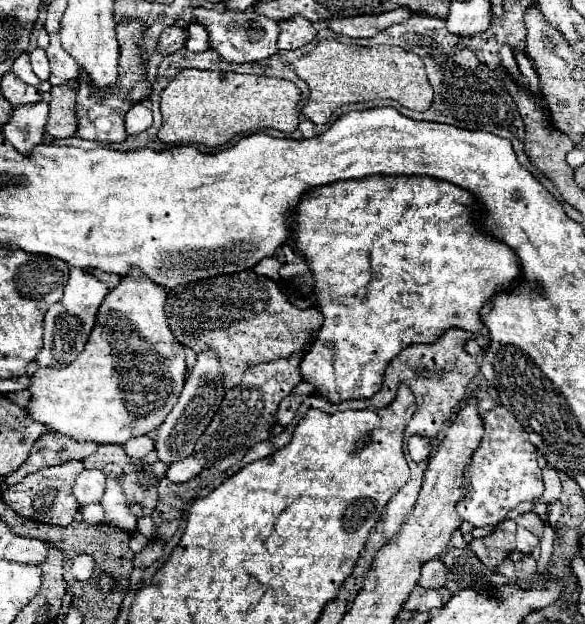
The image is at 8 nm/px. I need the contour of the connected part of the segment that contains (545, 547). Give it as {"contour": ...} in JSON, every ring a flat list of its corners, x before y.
{"contour":[[548,514,545,516,541,516,541,519,544,522,545,528,543,536,539,543,541,553,538,562,540,562,540,564,548,564,548,560,550,560,550,554,552,554,552,546,554,542,555,530,553,528,547,528]]}

